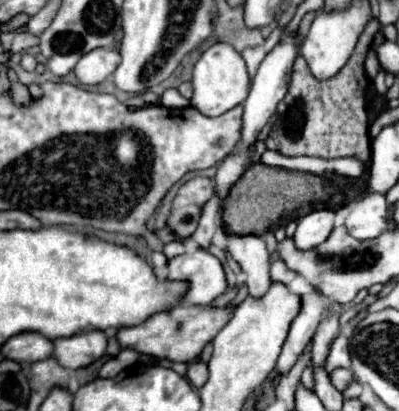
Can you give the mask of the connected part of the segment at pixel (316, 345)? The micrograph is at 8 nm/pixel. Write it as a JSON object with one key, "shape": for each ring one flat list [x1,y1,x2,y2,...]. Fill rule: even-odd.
{"shape":[[331,304,331,318,321,322,317,334,313,336,313,350,311,350,311,366,321,368,329,356,333,340,339,336,339,304]]}

